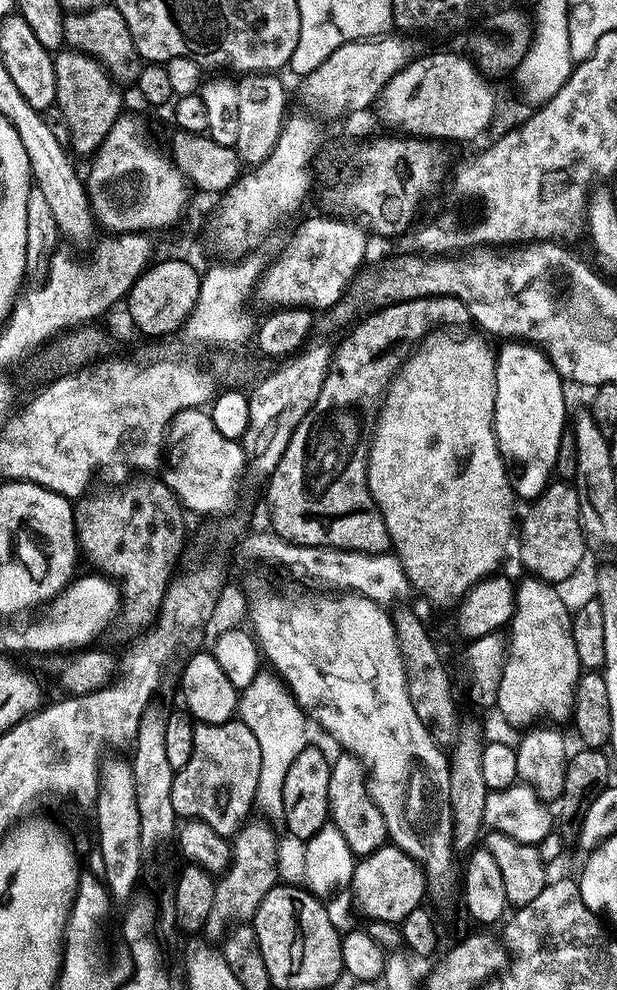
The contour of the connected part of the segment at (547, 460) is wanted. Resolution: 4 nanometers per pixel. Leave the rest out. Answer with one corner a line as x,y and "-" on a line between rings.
504,342
504,344
495,353
496,359
496,409
494,410
494,426
496,427
496,441
500,447
500,455
507,458
506,471
512,482
512,491
517,497
520,496
524,502
531,502
536,497
544,493
544,489
548,487
553,479
552,467
556,464
556,459
560,456
560,443
566,440
566,420
564,424
564,387
565,381
556,373
556,367
549,362
547,355
539,347
533,346
527,342

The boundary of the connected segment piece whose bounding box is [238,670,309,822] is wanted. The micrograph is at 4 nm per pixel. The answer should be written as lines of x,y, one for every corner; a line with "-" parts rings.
261,670
254,682
250,682
250,686
239,693
238,716
246,726
250,726
262,750
262,774
258,774
255,807
266,812
271,821
283,821
282,786
286,783
286,774
290,771
294,758
298,758
298,754
302,754
302,750
309,743
306,713
285,691
279,679

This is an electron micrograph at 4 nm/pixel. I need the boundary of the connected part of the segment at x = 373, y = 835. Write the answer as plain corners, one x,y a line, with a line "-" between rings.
340,754
337,760
331,761
330,770
330,794
328,795
328,815
330,823
338,828
339,833
346,838
346,844
356,858
368,856
374,850
378,850
388,840
386,822
382,818
382,810
374,802
374,798
368,789
368,778
364,763
356,756

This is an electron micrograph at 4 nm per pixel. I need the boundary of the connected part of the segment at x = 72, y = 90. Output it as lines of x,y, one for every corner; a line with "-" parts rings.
60,50
55,53
54,82
55,107
62,110
62,118
66,118
66,126
70,126
71,151
77,157
91,157
104,145
104,140
112,127
121,123
120,111
124,108
124,96
120,93
121,85
99,60
86,52
75,50

